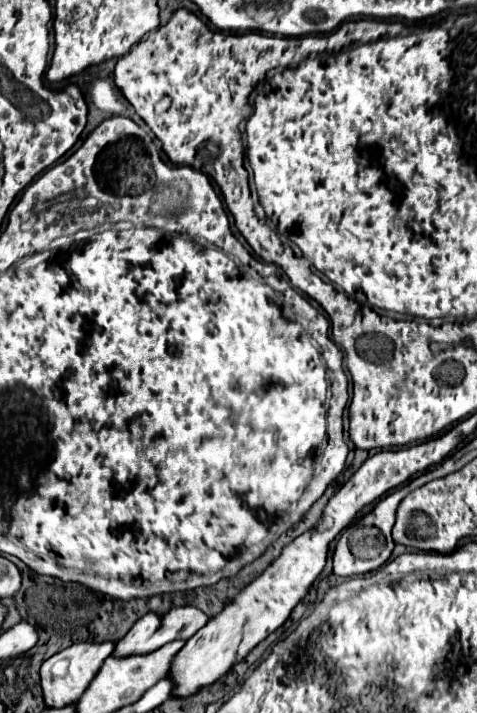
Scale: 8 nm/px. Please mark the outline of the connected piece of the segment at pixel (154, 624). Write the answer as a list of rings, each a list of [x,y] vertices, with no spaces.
[[[174,607],[170,611],[166,611],[162,617],[158,613],[146,613],[138,623],[132,625],[132,629],[126,633],[126,637],[122,637],[116,643],[116,653],[112,655],[144,655],[144,653],[152,653],[158,647],[174,641],[174,639],[190,639],[198,629],[202,629],[208,623],[208,615],[204,611],[200,611],[198,607]]]

